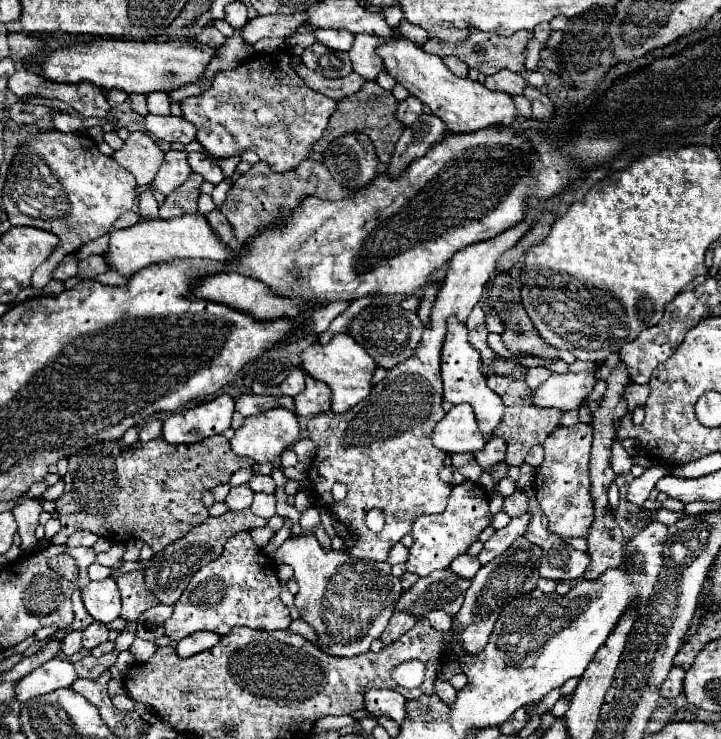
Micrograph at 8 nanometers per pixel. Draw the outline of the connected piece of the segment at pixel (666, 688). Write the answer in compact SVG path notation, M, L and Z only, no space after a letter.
M673 667L669 671L669 675L665 677L665 681L661 683L661 695L663 697L677 697L683 691L683 677L685 677L685 669L683 667Z

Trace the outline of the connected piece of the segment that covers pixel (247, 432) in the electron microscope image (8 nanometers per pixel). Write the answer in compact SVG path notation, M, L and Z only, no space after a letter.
M275 407L275 409L267 411L267 413L247 417L245 423L241 425L241 429L237 429L235 435L231 437L231 449L233 449L237 455L251 457L251 459L255 459L255 463L263 465L263 463L275 461L287 447L295 445L297 441L299 441L297 415L295 415L293 411L289 411L289 409Z

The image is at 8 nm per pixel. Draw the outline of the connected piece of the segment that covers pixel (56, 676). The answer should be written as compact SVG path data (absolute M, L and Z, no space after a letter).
M51 659L45 665L31 671L29 675L25 675L25 679L17 681L17 687L15 687L17 701L25 703L25 701L29 701L29 697L45 695L45 693L61 689L61 687L71 687L71 683L75 679L77 679L77 673L73 669L73 663L61 661L61 659Z

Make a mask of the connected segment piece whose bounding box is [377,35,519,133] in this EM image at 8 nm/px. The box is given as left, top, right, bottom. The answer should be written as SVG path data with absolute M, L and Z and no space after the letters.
M397 35L397 41L385 43L377 49L385 63L385 71L409 89L411 95L421 99L431 107L431 111L447 125L451 133L473 133L489 127L511 127L517 119L517 109L513 97L503 91L489 91L479 81L471 81L469 77L461 79L445 69L445 63L437 55L425 53L413 41Z

